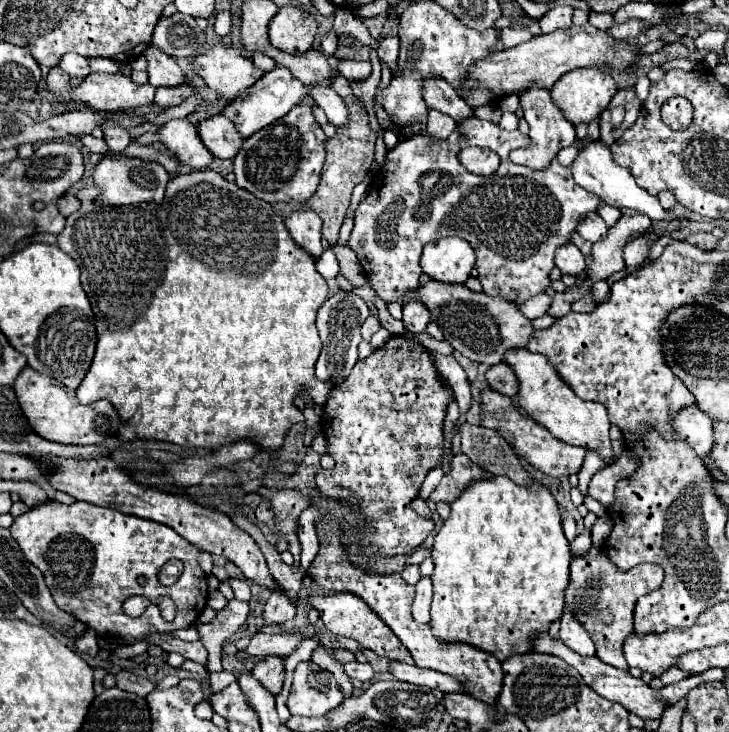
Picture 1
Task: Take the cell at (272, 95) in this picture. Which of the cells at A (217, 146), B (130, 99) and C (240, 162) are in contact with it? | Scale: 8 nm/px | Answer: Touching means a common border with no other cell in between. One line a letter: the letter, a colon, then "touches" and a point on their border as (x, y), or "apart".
A: touches (233, 124)
B: apart
C: touches (271, 122)

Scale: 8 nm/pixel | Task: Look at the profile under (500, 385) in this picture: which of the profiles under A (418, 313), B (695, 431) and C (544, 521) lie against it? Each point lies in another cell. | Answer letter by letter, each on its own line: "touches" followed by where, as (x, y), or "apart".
A: apart
B: apart
C: apart

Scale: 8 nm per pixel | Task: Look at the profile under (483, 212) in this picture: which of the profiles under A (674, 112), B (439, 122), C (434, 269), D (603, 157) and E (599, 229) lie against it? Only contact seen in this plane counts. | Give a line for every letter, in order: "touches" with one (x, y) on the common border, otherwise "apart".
A: apart
B: touches (442, 137)
C: touches (442, 238)
D: touches (583, 187)
E: touches (583, 218)

